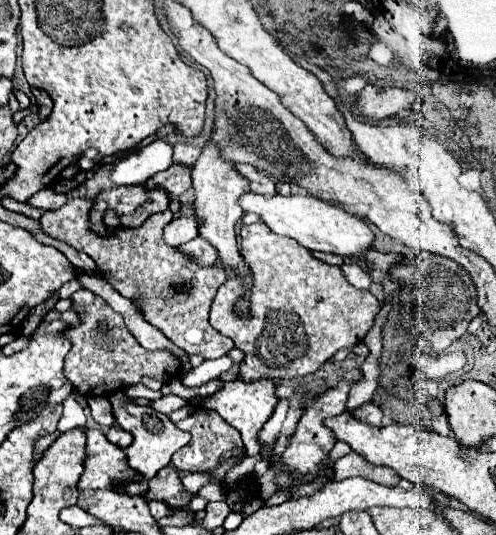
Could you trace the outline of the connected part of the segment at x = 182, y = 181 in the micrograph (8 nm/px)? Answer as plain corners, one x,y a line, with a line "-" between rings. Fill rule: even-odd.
172,164
168,170
154,174
154,178
150,178
150,182
146,182
144,186
148,190
162,188
162,190
166,190
170,194
170,198
176,200
180,194
184,194
192,186
192,182
190,182
190,170
184,168
184,166

